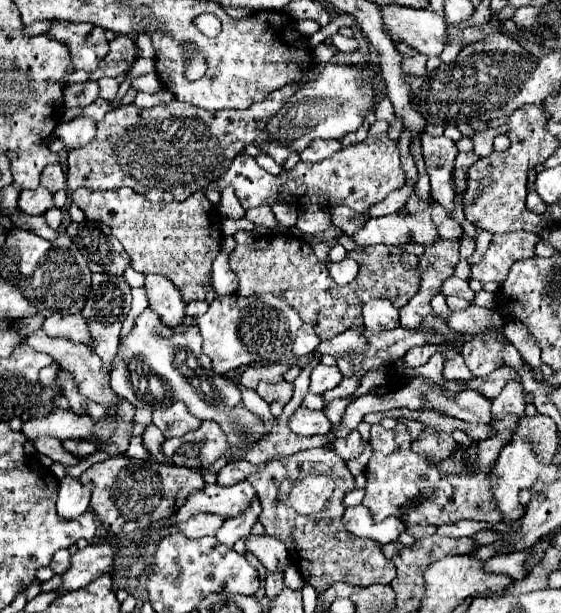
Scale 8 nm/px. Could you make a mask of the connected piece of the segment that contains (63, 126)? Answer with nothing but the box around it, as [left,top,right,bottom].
[55,118,95,150]

